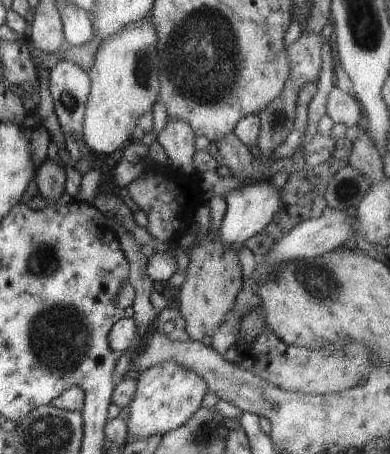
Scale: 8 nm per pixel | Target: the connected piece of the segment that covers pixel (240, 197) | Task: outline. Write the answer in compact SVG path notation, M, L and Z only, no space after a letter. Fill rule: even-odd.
M258 180L258 182L242 185L225 197L227 206L219 234L226 248L228 246L241 247L251 236L262 232L272 222L272 218L280 212L280 204L282 204L281 189L276 189L270 180Z

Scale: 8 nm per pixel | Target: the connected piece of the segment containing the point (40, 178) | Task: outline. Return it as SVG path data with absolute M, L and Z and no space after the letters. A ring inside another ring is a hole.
M46 160L36 171L35 181L39 195L48 203L57 202L65 192L66 170L56 160Z

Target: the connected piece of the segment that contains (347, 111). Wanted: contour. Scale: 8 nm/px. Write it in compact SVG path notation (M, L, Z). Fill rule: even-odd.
M334 86L327 99L327 114L334 121L334 125L354 126L363 124L364 113L360 102L351 93L342 92Z

